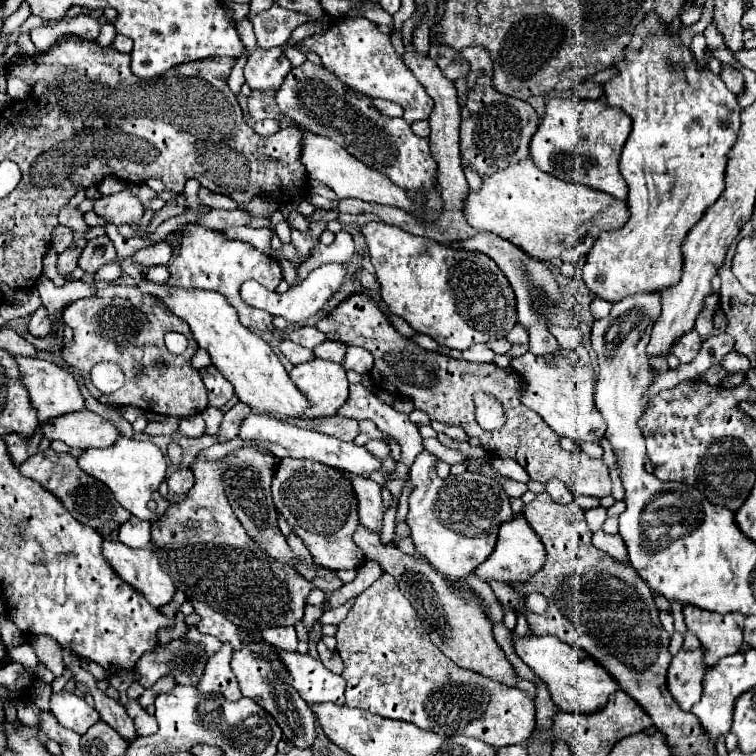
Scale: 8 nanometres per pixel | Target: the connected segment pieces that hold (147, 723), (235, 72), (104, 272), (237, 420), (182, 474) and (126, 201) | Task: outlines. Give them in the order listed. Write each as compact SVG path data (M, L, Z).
M130 700L126 710L128 710L130 718L134 720L136 730L138 730L138 734L140 734L140 736L152 736L152 734L158 730L156 718L154 718L154 716L148 716L148 714L142 710L142 706L140 706L136 700Z
M244 47L242 53L242 56L237 60L236 64L234 64L234 68L232 68L230 78L228 78L228 86L230 86L230 90L232 90L234 94L238 94L238 92L240 92L240 86L244 84L244 74L242 74L242 70L244 70L247 61L246 47Z
M106 264L106 266L102 266L100 270L98 270L98 274L94 276L94 280L106 280L106 282L112 282L112 280L116 280L118 276L122 274L122 270L118 268L118 266L112 266L112 264Z
M236 404L230 412L224 414L220 430L218 430L218 442L228 442L238 435L238 430L243 420L250 414L250 408L246 404Z
M176 470L170 478L168 478L168 492L170 496L178 496L178 494L186 494L190 488L194 486L194 474L192 470Z
M126 188L112 196L102 196L94 200L94 212L100 214L106 222L112 222L116 226L120 224L134 224L142 218L142 202L132 196L132 192Z

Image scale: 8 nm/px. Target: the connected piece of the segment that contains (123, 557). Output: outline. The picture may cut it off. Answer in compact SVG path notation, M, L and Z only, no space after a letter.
M104 540L102 556L114 572L138 590L138 594L142 594L154 608L160 608L172 600L176 592L174 584L150 550L136 550L118 540Z

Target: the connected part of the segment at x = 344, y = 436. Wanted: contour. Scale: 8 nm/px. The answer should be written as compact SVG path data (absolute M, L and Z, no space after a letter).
M338 414L318 418L312 430L320 432L320 434L334 436L334 438L344 440L344 442L352 442L352 440L358 436L358 432L360 432L360 428L358 428L358 420L342 418L342 416L338 416Z

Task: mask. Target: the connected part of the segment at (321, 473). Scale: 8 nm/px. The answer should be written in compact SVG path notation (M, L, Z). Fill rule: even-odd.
M284 458L280 460L272 480L272 498L278 514L306 544L318 566L338 572L356 570L364 564L366 558L352 540L352 534L358 526L358 502L342 472L314 460Z

